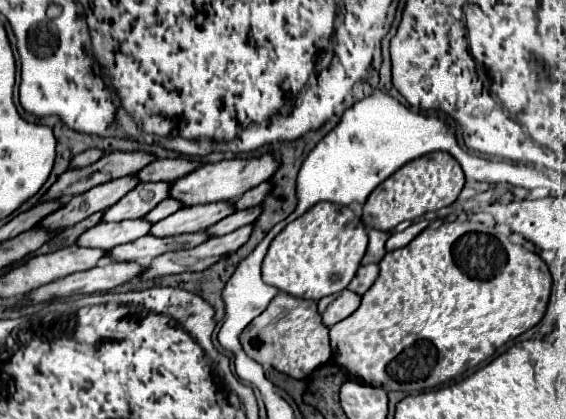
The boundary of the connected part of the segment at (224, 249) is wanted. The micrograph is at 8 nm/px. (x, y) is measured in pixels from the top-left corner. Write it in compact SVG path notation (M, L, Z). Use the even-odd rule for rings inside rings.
M248 224L244 228L238 228L230 234L224 236L214 236L208 242L190 248L190 250L176 250L176 252L166 252L158 256L142 274L144 280L156 278L156 276L166 276L166 274L180 274L180 272L202 272L216 264L220 258L234 254L240 246L248 242L252 236L254 226Z

